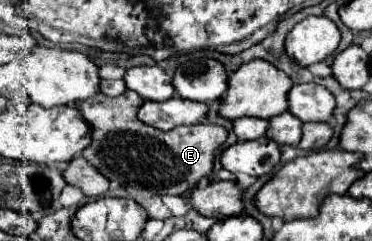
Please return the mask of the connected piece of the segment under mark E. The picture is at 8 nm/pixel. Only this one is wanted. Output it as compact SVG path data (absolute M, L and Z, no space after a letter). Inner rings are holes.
M124 91L118 97L96 93L88 101L76 101L76 109L92 127L92 143L82 151L82 157L94 165L108 181L120 185L136 185L144 189L156 189L166 195L182 195L196 187L196 183L212 173L214 151L226 141L226 129L220 125L196 123L176 127L172 131L158 131L136 117L142 97L132 91Z

